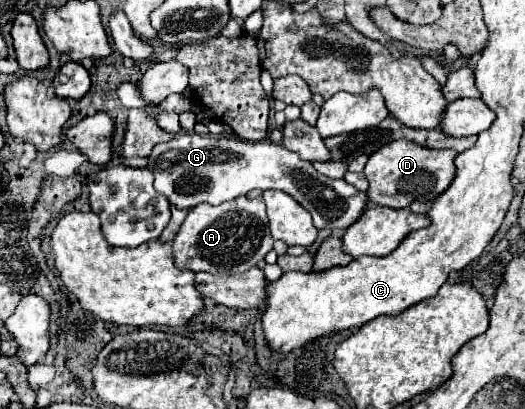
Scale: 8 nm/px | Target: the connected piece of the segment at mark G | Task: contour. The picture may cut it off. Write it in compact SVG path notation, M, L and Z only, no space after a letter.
M176 134L170 142L158 144L150 154L148 168L154 174L154 186L178 208L194 208L196 204L222 204L248 194L254 188L282 190L304 206L316 228L346 230L364 214L368 206L366 192L356 190L346 180L332 180L314 170L308 160L298 158L282 144L246 142L236 138L210 138L198 134Z

